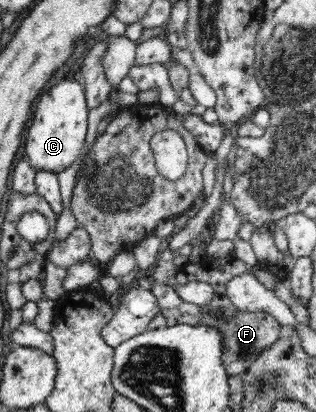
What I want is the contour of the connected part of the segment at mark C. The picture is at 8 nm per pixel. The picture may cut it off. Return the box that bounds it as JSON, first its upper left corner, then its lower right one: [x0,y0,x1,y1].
[25,80,88,174]

